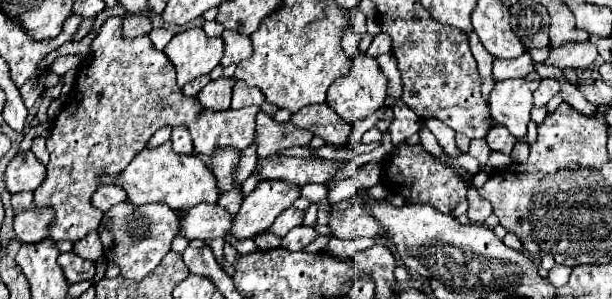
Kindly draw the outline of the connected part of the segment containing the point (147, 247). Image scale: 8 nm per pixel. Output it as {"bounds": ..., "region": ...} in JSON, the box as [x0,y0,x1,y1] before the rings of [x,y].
{"bounds":[98,201,176,283],"region":[[[130,201],[116,203],[104,213],[98,235],[104,247],[104,259],[116,263],[120,275],[140,283],[150,271],[158,267],[164,255],[170,251],[170,243],[176,237],[176,213],[164,203],[158,205],[134,205]]]}

